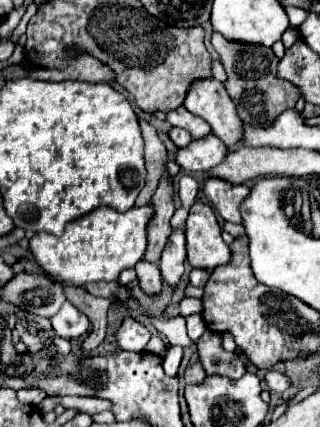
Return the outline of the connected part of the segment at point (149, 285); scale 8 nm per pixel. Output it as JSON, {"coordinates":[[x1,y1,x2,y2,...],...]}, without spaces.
{"coordinates":[[139,261,139,265,135,265,135,271,137,271,139,287,143,289,145,295,161,295,163,279,161,279,161,273,159,273,157,265]]}

